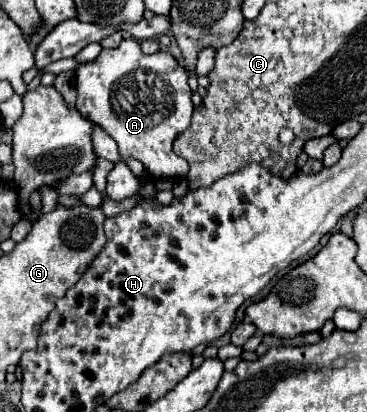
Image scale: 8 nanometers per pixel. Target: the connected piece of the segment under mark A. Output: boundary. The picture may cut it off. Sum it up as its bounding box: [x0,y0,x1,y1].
[76,38,192,178]

